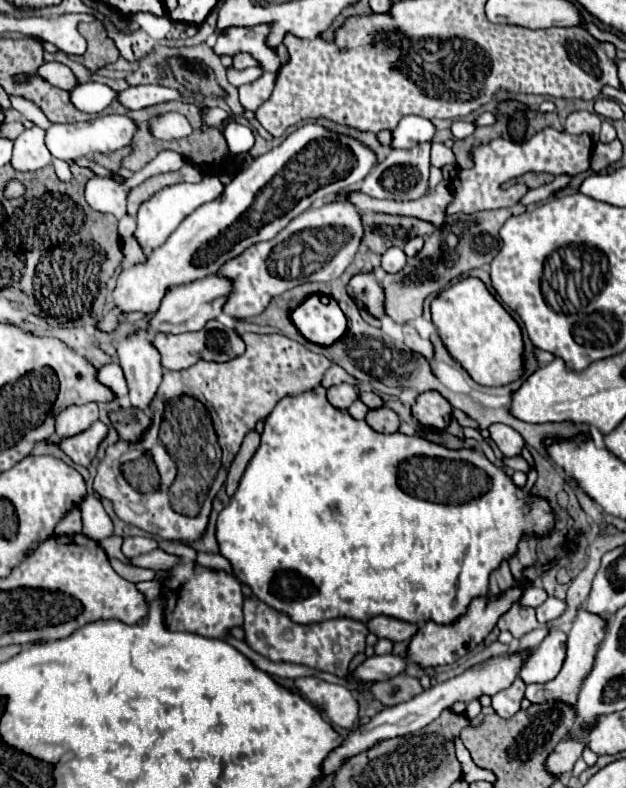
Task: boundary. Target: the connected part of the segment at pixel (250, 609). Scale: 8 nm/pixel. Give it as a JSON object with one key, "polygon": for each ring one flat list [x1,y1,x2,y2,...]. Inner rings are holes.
{"polygon":[[254,594,250,598,244,598,244,642,258,654,266,656,272,662,292,662,292,664,302,664,314,670,324,670,330,672,338,678,346,676,348,664,356,652,362,652,366,646,366,634,368,628,364,622,352,620,352,618,332,618,324,622,314,622,314,624,298,624,290,620,288,614,274,610,272,606,264,604,258,600],[284,630,292,632,292,638,286,640,282,636]]}

